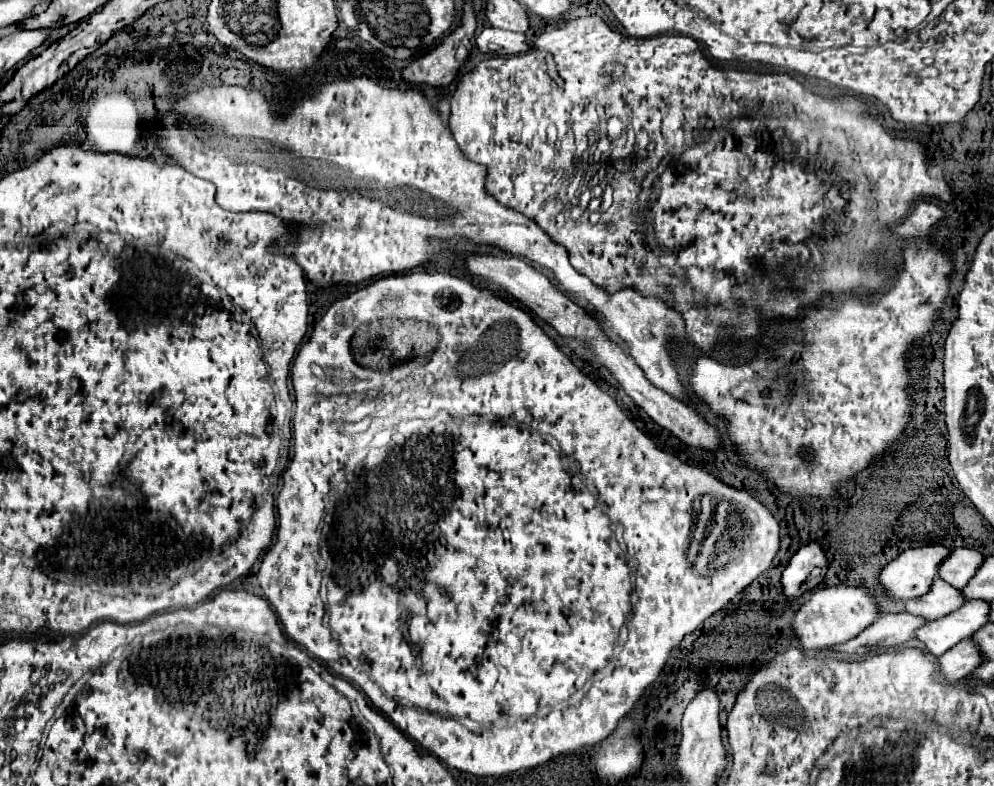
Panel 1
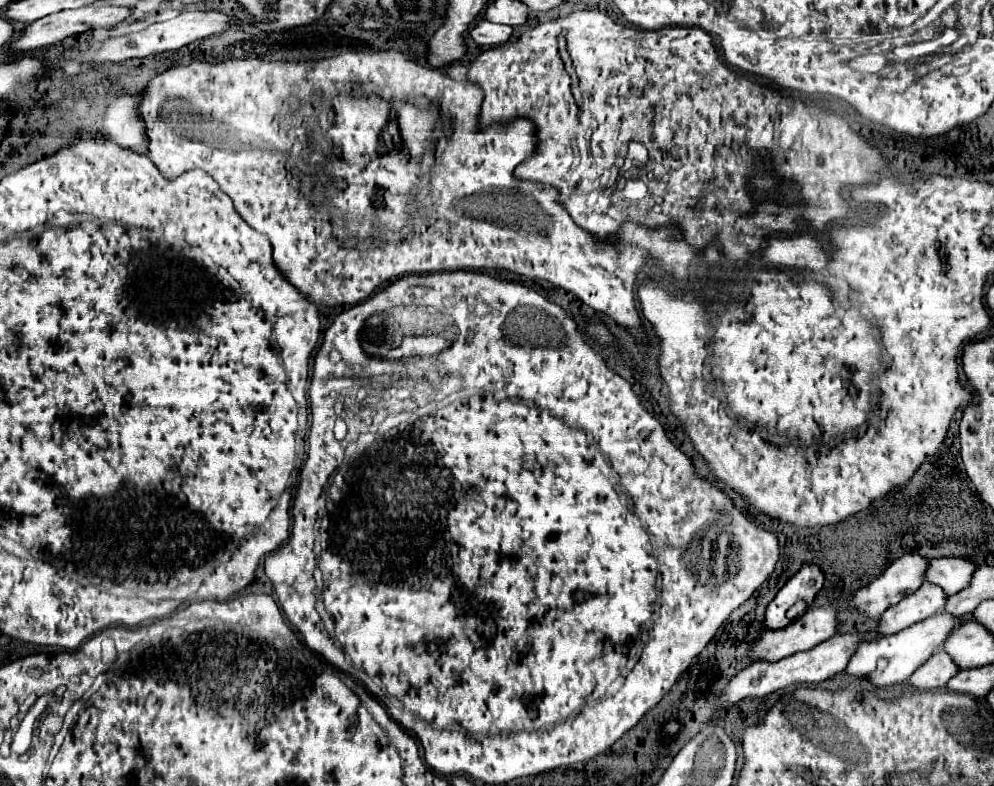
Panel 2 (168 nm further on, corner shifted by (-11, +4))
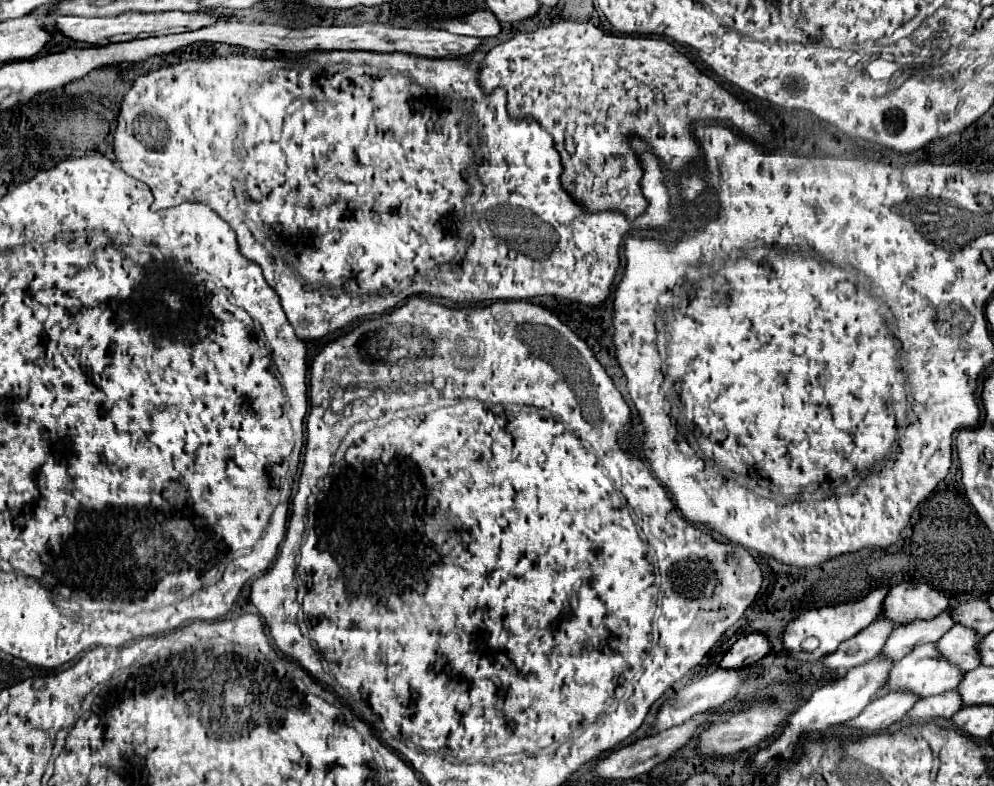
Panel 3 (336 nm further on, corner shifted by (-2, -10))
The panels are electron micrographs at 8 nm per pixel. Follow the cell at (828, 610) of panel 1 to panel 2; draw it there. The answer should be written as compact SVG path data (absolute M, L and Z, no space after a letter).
M827 604L827 606L819 606L819 608L809 608L803 616L799 616L795 622L791 622L789 626L785 628L779 628L779 630L767 630L761 634L761 638L757 640L757 644L753 646L753 650L749 652L751 660L765 660L765 662L775 662L775 660L781 660L785 656L791 656L795 652L803 652L803 650L811 650L813 646L821 644L823 640L831 638L837 628L839 628L839 622L837 622L837 612L839 608L835 604Z

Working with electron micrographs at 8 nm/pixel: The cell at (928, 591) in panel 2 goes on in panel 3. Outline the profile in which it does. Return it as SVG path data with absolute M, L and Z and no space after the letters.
M874 620L870 626L866 626L862 632L858 632L854 638L842 642L836 652L822 658L822 664L830 670L834 668L854 668L858 664L864 664L878 656L882 650L882 644L890 636L890 624L882 624L882 620Z

